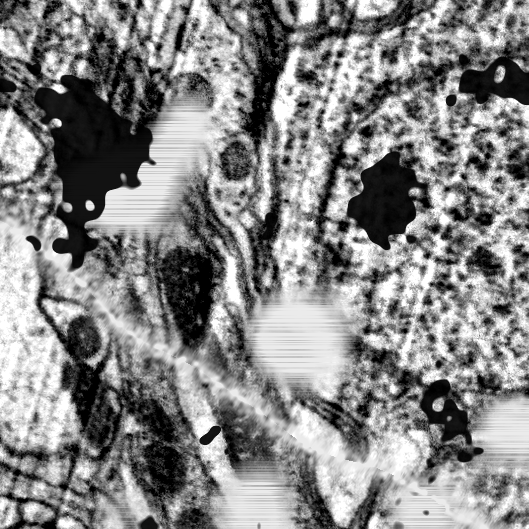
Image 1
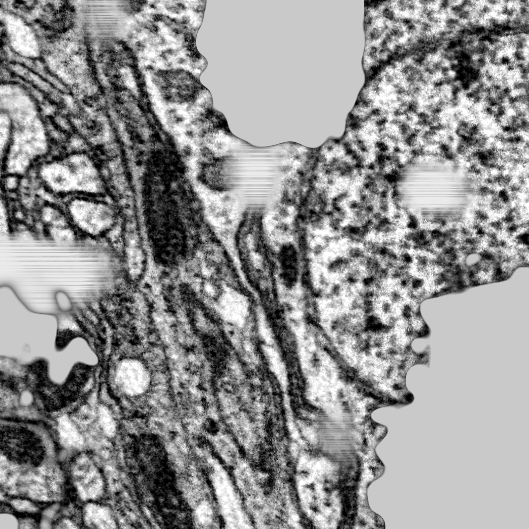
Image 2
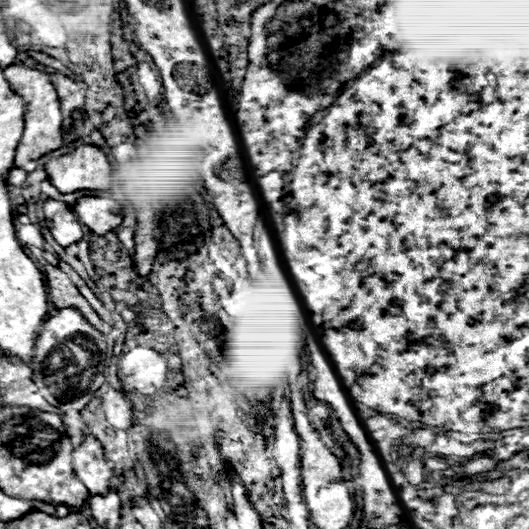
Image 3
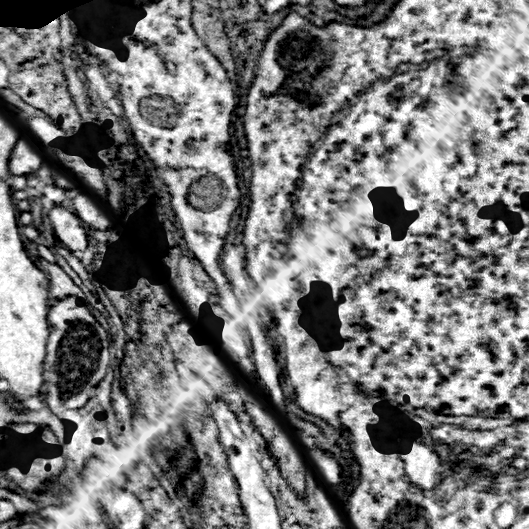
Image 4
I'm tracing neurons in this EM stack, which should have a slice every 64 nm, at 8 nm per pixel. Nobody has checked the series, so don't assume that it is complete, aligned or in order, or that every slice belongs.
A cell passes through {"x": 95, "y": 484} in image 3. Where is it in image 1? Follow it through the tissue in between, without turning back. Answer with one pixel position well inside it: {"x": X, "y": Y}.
{"x": 110, "y": 526}

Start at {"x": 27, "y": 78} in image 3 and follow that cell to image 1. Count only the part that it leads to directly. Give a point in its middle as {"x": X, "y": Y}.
{"x": 11, "y": 157}

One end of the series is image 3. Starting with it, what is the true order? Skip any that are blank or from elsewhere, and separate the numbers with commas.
3, 2, 4, 1

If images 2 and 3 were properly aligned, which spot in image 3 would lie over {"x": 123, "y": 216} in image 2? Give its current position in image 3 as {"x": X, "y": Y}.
{"x": 136, "y": 211}

